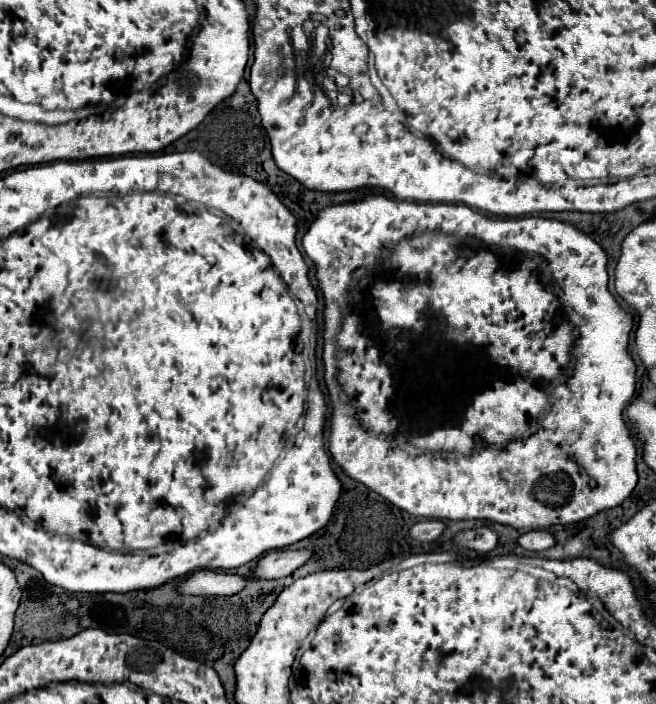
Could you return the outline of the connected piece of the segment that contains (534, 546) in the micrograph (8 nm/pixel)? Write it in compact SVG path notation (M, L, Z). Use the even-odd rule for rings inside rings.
M542 529L540 531L528 531L528 533L520 535L520 539L518 539L518 545L522 549L534 551L534 553L544 551L544 549L550 549L554 543L556 543L554 537L548 531L542 531Z

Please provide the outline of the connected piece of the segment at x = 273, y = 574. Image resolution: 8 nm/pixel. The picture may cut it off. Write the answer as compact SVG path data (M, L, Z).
M270 551L258 559L254 567L256 579L280 579L288 577L310 557L310 551Z

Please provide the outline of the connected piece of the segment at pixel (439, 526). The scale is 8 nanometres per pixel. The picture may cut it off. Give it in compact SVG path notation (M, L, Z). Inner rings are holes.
M430 519L430 521L418 521L416 525L412 525L410 529L410 537L424 543L424 541L434 541L442 535L444 531L444 523L442 521L436 521L436 519Z

